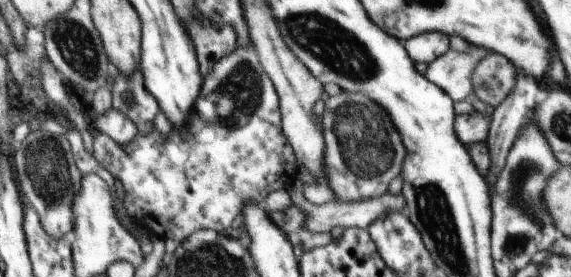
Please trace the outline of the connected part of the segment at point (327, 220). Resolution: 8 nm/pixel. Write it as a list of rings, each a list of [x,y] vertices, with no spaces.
[[[295,180],[295,182],[291,183],[291,186],[286,190],[286,192],[289,195],[291,204],[297,207],[304,214],[302,227],[313,234],[329,233],[329,230],[331,230],[331,228],[335,228],[335,226],[341,226],[343,229],[349,227],[365,229],[372,220],[375,220],[375,218],[382,214],[388,213],[389,211],[403,212],[404,198],[402,195],[390,195],[388,190],[382,195],[373,197],[372,199],[363,199],[362,201],[347,203],[329,201],[322,205],[314,205],[304,198],[302,193],[303,183],[303,180]]]

